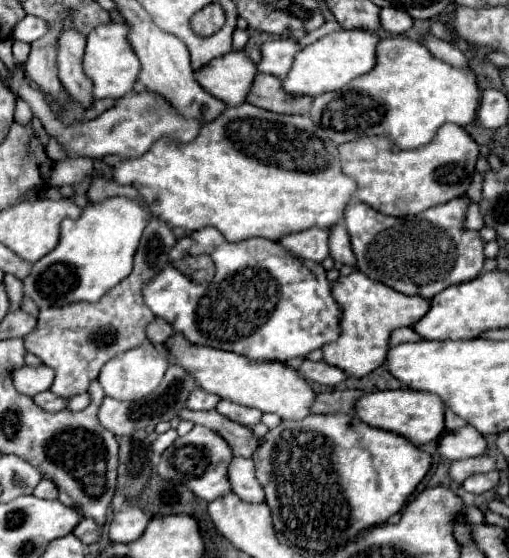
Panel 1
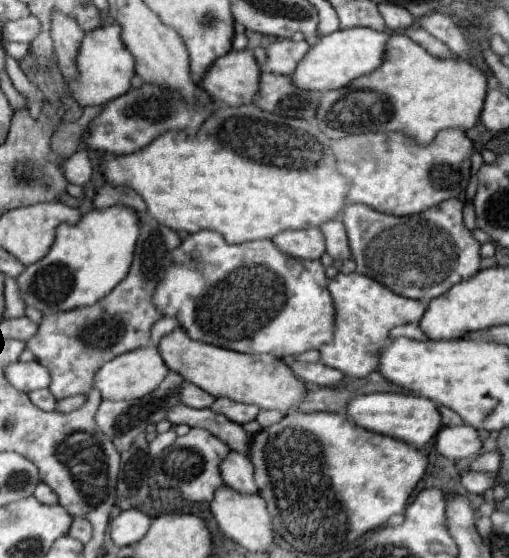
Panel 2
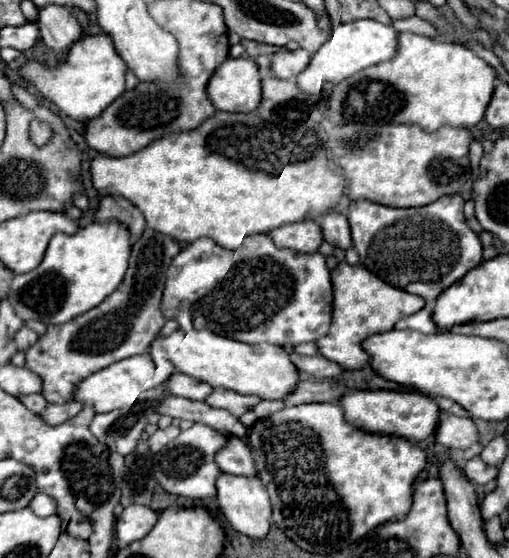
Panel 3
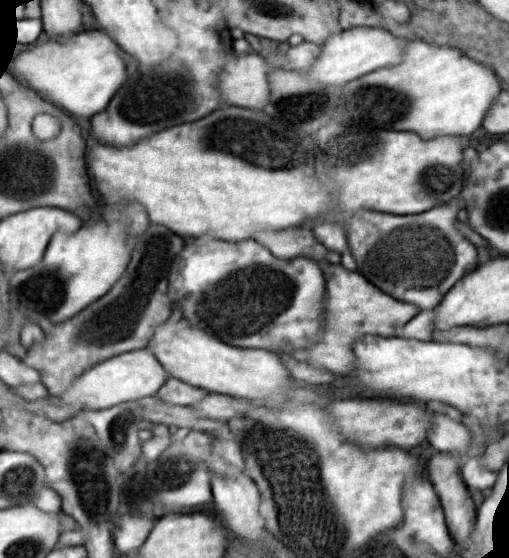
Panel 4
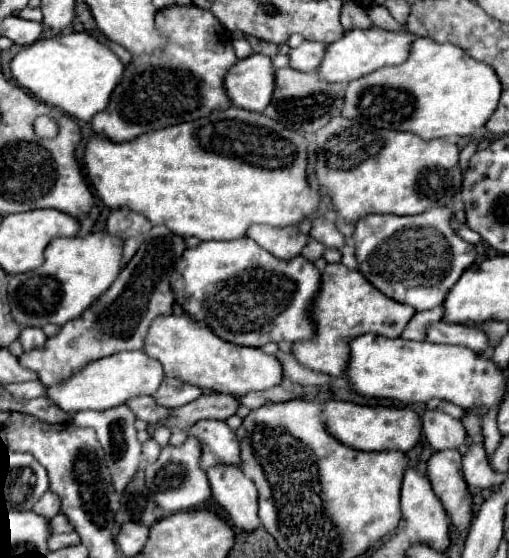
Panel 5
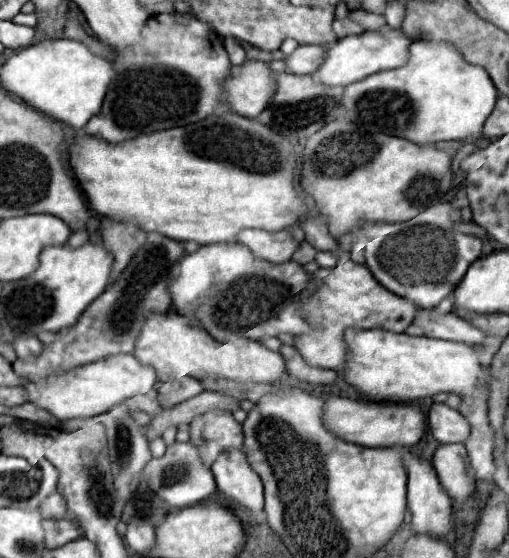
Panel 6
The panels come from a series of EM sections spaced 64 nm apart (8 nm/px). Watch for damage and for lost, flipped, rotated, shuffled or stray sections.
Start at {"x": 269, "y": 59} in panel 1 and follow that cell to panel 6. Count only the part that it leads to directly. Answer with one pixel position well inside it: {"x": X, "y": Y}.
{"x": 308, "y": 59}

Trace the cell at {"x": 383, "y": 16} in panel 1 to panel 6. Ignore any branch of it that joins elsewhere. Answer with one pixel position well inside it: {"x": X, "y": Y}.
{"x": 395, "y": 11}

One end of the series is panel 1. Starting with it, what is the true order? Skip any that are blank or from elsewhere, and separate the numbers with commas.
1, 2, 3, 4, 5, 6

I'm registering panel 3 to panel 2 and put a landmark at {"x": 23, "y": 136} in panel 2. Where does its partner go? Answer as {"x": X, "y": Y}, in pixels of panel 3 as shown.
{"x": 20, "y": 143}

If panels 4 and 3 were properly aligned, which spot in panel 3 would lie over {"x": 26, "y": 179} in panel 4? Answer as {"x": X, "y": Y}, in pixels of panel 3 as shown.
{"x": 23, "y": 186}

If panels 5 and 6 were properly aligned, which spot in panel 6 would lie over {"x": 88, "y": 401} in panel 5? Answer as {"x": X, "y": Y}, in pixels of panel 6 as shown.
{"x": 82, "y": 406}

